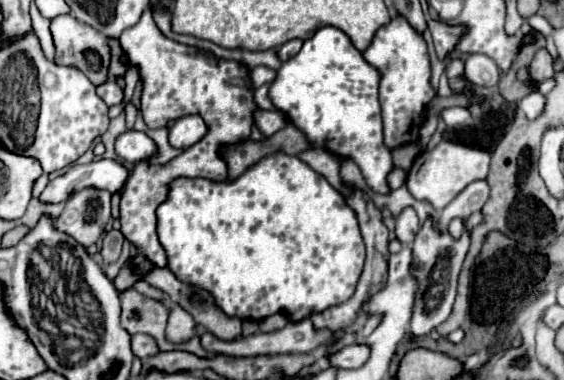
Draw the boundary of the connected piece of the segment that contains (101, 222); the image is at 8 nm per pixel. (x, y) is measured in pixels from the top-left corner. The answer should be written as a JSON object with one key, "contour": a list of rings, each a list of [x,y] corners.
{"contour":[[[83,189],[65,203],[63,213],[55,221],[55,227],[57,231],[73,237],[83,247],[89,247],[105,231],[109,217],[111,193],[101,189]]]}

